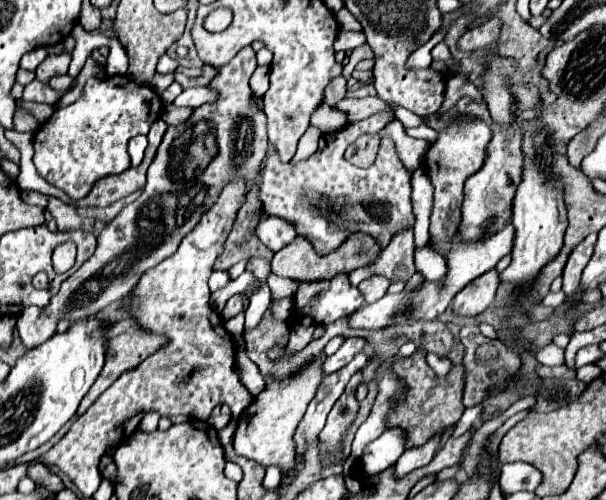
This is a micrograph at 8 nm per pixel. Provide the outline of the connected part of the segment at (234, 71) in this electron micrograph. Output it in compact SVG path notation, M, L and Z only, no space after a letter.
M251 46L239 50L209 83L209 88L219 94L217 102L195 108L187 122L169 126L149 166L143 194L103 228L95 254L61 284L61 290L51 298L49 306L29 306L17 314L17 332L27 348L49 340L57 332L57 320L67 318L73 322L83 316L93 316L129 294L149 268L177 250L181 238L189 234L201 214L213 206L221 186L225 186L229 178L243 176L251 184L259 176L261 162L267 156L267 130L265 114L253 108L253 92L249 90L249 78L257 66Z

